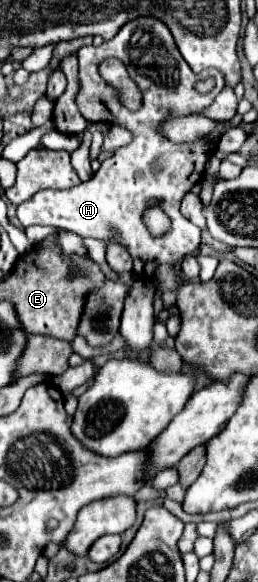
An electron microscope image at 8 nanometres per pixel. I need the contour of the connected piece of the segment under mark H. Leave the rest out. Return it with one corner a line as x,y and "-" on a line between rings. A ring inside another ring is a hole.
138,16
130,22
126,22
118,34
104,42
102,46
84,46
78,50
78,60
80,60
80,80
82,80
82,90
78,94
78,108
82,112
82,116
86,120
92,120
92,122
98,122
98,120
106,120
110,124
122,124
126,126
132,134
134,134
134,140
132,144
116,150
110,158
106,158
100,166
100,170
88,180
88,182
82,182
74,188
68,188
68,190
42,190
42,192
36,192
30,200
26,200
24,204
18,206
18,220
24,224
24,226
32,226
32,224
42,224
42,226
54,226
54,228
66,228
66,230
72,230
72,232
78,232
80,236
92,236
92,238
110,238
110,228
118,228
120,230
120,236
122,236
122,244
128,248
132,260
134,260
134,276
136,278
142,278
142,280
152,280
158,266
162,264
178,264
184,256
192,254
194,250
198,250
200,246
200,234
202,230
198,226
194,226
190,220
186,220
182,214
180,214
180,200
182,196
186,194
186,190
200,182
202,180
202,174
204,174
204,162
208,160
208,156
212,154
212,150
216,148
214,142
206,142
206,144
172,144
172,142
166,142
160,134
158,134
158,124
170,116
188,116
190,112
198,112
200,108
212,104
212,100
216,98
216,94
220,90
212,90
208,94
200,94
194,84
198,80
206,80
206,72
204,76
202,74
194,74
190,70
190,66
186,64
186,60
182,58
182,54
178,52
178,46
174,44
174,36
170,34
170,30
166,28
166,24
162,24
162,20
154,18
154,16
-
106,58
118,58
124,62
124,66
128,68
128,74
130,78
136,82
138,90
142,92
142,106
132,112
130,108
126,108
122,102
120,102
120,96
118,96
118,90
108,84
102,76
100,76
100,62
106,60
-
148,198
160,198
160,206
168,212
168,216
172,218
172,230
162,236
162,238
152,238
150,232
146,230
146,226
142,224
142,210
146,208
146,200

